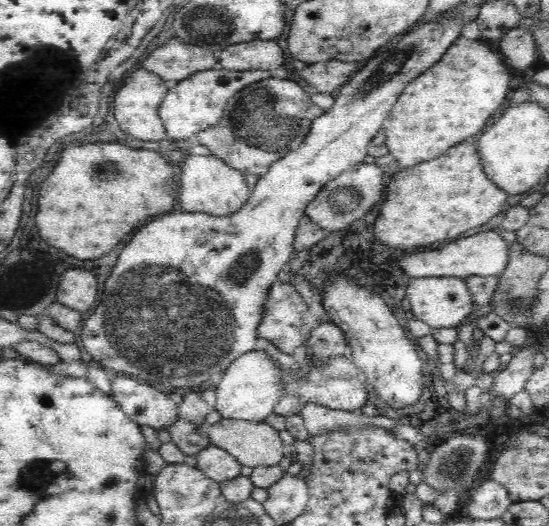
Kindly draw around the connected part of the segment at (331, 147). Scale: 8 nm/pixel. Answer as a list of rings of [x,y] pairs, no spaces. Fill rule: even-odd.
[[[444,17],[441,21],[430,21],[425,25],[416,26],[414,29],[412,27],[412,29],[405,32],[395,47],[386,47],[379,51],[361,70],[353,73],[351,78],[342,85],[339,89],[340,93],[338,93],[334,104],[328,112],[319,115],[320,117],[316,117],[311,123],[311,128],[305,140],[294,151],[287,153],[281,160],[275,161],[270,165],[269,170],[264,175],[259,176],[259,180],[252,190],[248,201],[238,211],[226,214],[225,216],[214,216],[214,214],[202,212],[168,213],[168,215],[160,215],[154,221],[150,221],[148,225],[140,227],[134,233],[134,237],[130,239],[130,243],[122,249],[122,253],[118,257],[118,263],[114,265],[114,269],[112,269],[112,273],[110,273],[110,277],[108,277],[108,281],[104,285],[104,293],[102,293],[100,305],[82,323],[83,329],[81,329],[80,341],[82,341],[82,347],[92,356],[94,365],[105,368],[106,370],[111,369],[114,372],[122,371],[126,376],[137,378],[141,382],[150,383],[150,385],[166,383],[168,387],[166,385],[160,385],[160,390],[169,394],[172,391],[168,391],[168,389],[180,389],[181,387],[188,387],[190,390],[201,390],[202,383],[209,380],[213,373],[216,372],[222,375],[223,371],[231,364],[231,361],[254,350],[256,339],[259,338],[257,327],[260,325],[263,309],[265,308],[263,307],[263,303],[267,298],[270,286],[278,280],[278,273],[282,269],[282,266],[290,260],[290,257],[294,253],[295,233],[300,220],[305,216],[305,209],[308,207],[308,204],[314,201],[318,192],[330,180],[338,177],[343,171],[349,170],[354,165],[358,165],[364,161],[364,157],[368,153],[370,141],[376,137],[380,129],[383,129],[384,121],[389,117],[390,110],[396,105],[396,99],[400,97],[400,93],[404,91],[404,88],[414,77],[422,75],[424,71],[430,69],[430,66],[438,64],[438,61],[441,61],[442,57],[446,55],[446,51],[450,49],[450,45],[460,37],[464,25],[466,24],[463,21],[454,17],[449,19],[445,19]]]

